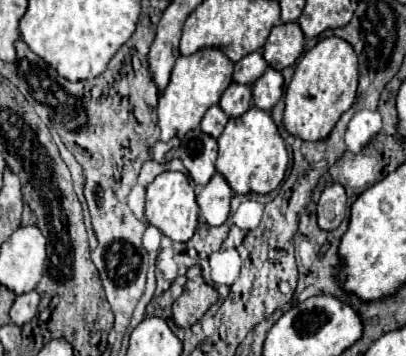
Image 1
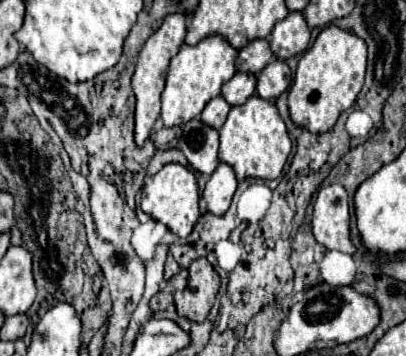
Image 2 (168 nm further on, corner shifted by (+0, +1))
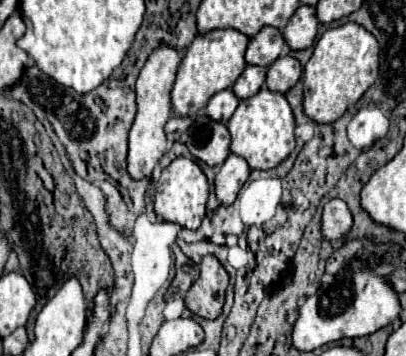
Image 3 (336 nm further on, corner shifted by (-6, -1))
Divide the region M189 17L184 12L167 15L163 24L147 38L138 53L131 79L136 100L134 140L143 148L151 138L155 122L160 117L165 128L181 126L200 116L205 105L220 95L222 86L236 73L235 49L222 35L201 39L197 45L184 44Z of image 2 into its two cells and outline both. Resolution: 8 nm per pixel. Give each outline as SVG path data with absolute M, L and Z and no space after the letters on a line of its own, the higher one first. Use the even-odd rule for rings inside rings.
M184 12L167 15L163 24L160 24L160 27L147 38L138 53L137 64L131 79L133 94L137 99L134 112L134 140L138 148L143 148L144 144L150 140L151 132L154 130L153 125L160 117L161 95L165 88L169 64L184 44L188 20L189 17Z
M219 34L209 35L209 37L201 39L197 45L183 44L177 55L171 59L171 64L169 64L167 71L165 88L163 88L163 94L161 95L160 118L163 119L164 127L181 126L187 123L187 121L192 121L195 117L200 116L205 105L213 97L220 95L223 84L235 75L237 56L238 49L233 48L225 40L225 37Z

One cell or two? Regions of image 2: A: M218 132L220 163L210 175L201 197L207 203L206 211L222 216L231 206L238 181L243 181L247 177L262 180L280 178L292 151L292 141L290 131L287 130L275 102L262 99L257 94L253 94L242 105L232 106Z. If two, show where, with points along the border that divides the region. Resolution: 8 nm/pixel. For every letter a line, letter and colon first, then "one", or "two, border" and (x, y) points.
A: two, border (220, 162), (226, 162), (232, 168), (238, 180)

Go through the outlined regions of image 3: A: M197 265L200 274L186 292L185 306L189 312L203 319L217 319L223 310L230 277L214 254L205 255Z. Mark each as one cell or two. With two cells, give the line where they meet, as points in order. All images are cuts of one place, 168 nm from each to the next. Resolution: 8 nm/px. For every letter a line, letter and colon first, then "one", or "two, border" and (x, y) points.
A: one

